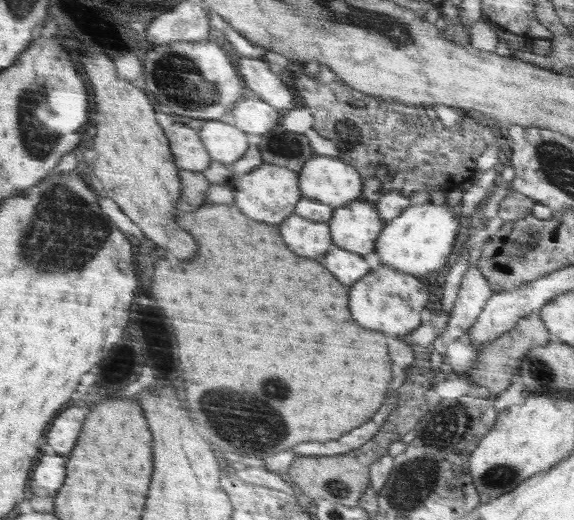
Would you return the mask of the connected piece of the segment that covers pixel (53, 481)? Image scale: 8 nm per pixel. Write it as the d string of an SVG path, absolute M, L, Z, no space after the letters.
M50 452L42 456L38 466L34 468L34 480L30 480L30 490L38 496L55 497L62 487L64 476L66 476L66 466L68 456L62 456L55 452Z

